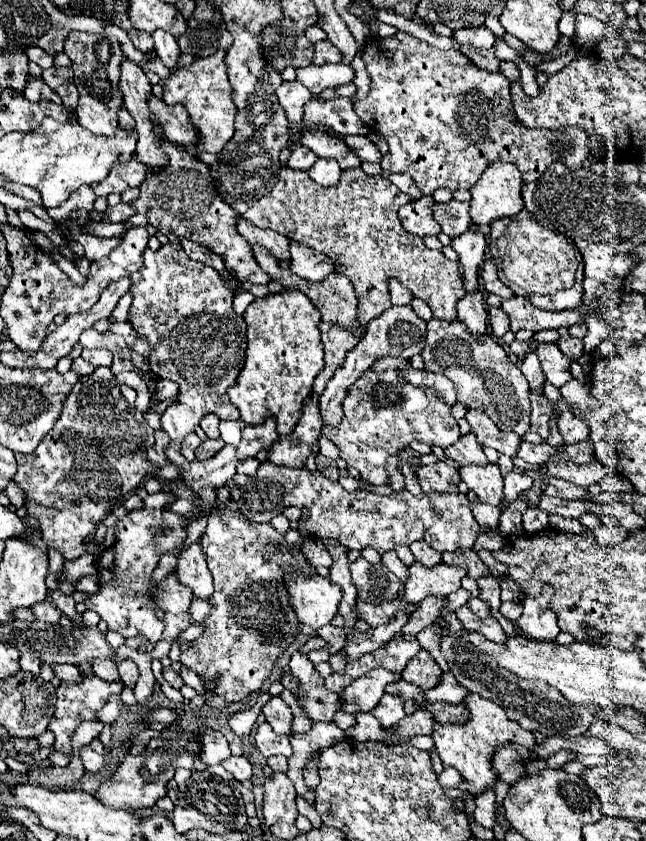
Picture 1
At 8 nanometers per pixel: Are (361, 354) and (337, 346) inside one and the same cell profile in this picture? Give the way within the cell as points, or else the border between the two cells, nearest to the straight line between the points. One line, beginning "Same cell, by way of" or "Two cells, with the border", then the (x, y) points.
Two cells, with the border (319, 401), (335, 372), (342, 367), (345, 356), (361, 341), (361, 337)

